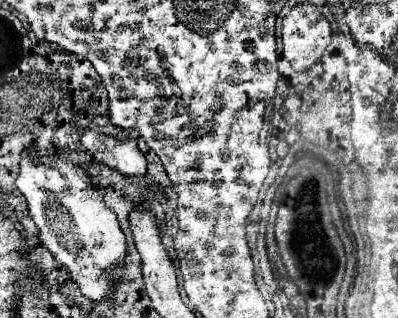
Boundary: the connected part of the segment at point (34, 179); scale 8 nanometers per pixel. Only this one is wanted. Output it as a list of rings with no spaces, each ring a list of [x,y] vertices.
[[[25,150],[19,162],[17,188],[29,204],[29,212],[39,228],[43,246],[57,258],[57,262],[61,262],[71,272],[73,280],[81,286],[81,292],[87,298],[91,298],[93,302],[103,302],[115,284],[115,280],[109,280],[109,268],[125,258],[125,234],[119,228],[115,212],[103,202],[101,188],[93,184],[93,176],[81,164],[69,162],[69,158],[59,150],[51,150],[43,156],[43,160],[33,160],[31,152]]]

